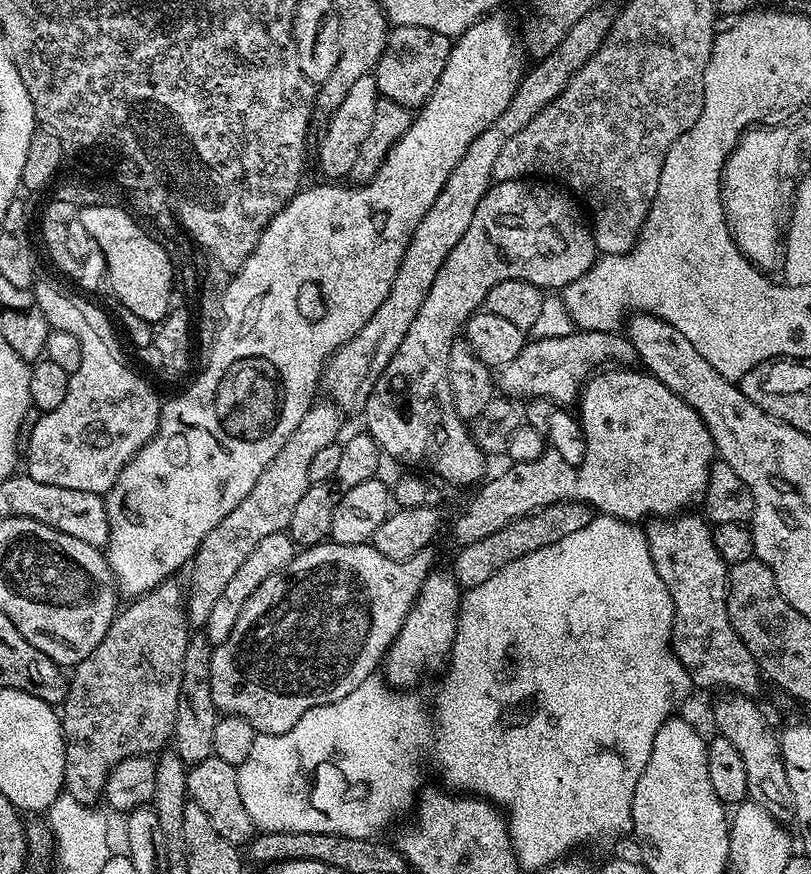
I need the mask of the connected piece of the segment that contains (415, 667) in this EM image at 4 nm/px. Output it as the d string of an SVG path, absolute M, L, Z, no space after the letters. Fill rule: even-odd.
M429 571L412 609L402 622L402 630L398 630L382 661L382 676L389 685L408 686L404 684L410 683L416 672L423 668L445 667L452 654L452 643L456 641L456 621L460 614L461 599L462 589L451 571Z

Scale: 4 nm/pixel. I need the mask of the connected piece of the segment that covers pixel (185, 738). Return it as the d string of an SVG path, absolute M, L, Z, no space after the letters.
M203 634L193 635L186 646L182 690L178 694L178 714L170 741L178 758L186 766L197 764L213 756L214 726L218 719L218 713L214 706L214 698L208 689L208 663L212 657L212 650L213 645L208 643L208 637Z

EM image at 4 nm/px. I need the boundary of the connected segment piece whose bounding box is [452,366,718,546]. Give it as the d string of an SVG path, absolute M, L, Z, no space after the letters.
M608 366L588 377L578 397L578 419L585 436L585 458L580 465L566 465L557 458L541 458L525 464L512 464L493 480L485 479L475 489L476 497L452 524L452 536L457 545L482 542L482 538L502 530L502 526L557 504L559 500L591 504L597 513L629 522L675 517L691 509L691 504L699 505L708 485L708 469L718 456L710 430L700 415L674 394L674 390L662 386L662 382L646 370L635 372L634 369L632 366Z

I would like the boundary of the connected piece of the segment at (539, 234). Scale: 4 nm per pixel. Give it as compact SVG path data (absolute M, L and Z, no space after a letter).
M528 178L493 183L482 202L478 202L478 210L474 210L474 219L466 234L462 234L458 246L454 246L446 262L442 262L442 270L438 270L438 278L434 278L414 322L410 322L410 330L406 330L402 346L398 346L386 370L382 370L372 385L372 393L362 409L363 427L387 459L389 456L400 464L413 464L416 470L429 468L433 477L441 476L448 484L475 485L485 475L486 457L472 441L469 425L456 413L456 399L450 394L448 355L453 344L457 343L468 319L481 311L486 294L490 294L498 282L521 280L541 290L562 290L570 282L582 278L582 274L586 274L586 270L590 270L598 259L592 229L581 205L571 195L555 192L544 184L547 183L533 182Z

